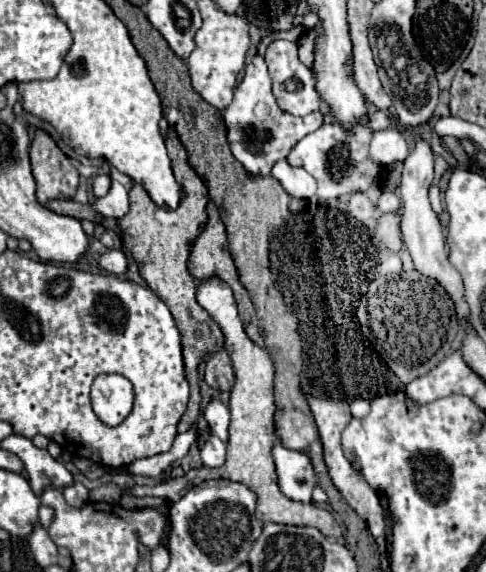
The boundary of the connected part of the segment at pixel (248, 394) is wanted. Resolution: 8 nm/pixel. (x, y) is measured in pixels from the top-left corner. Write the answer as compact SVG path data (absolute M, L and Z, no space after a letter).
M208 278L202 280L198 290L196 290L196 300L198 304L210 314L210 318L222 328L224 338L226 338L226 350L230 360L234 362L234 386L230 390L230 430L228 430L228 456L226 464L220 468L192 468L188 474L182 478L168 478L154 488L150 486L134 486L132 494L142 498L142 496L158 496L164 498L168 504L178 502L186 494L186 488L200 484L202 480L210 478L228 478L234 482L240 482L248 486L256 494L256 518L262 522L276 522L276 524L294 524L294 526L314 526L326 538L338 538L342 534L342 528L336 524L330 512L314 506L314 504L300 504L290 498L286 498L276 482L276 470L274 470L274 460L272 460L272 446L276 442L274 436L274 394L272 394L272 380L274 380L274 364L268 356L268 352L260 346L256 346L244 332L244 326L238 318L236 302L232 296L232 290L226 282L220 278Z

